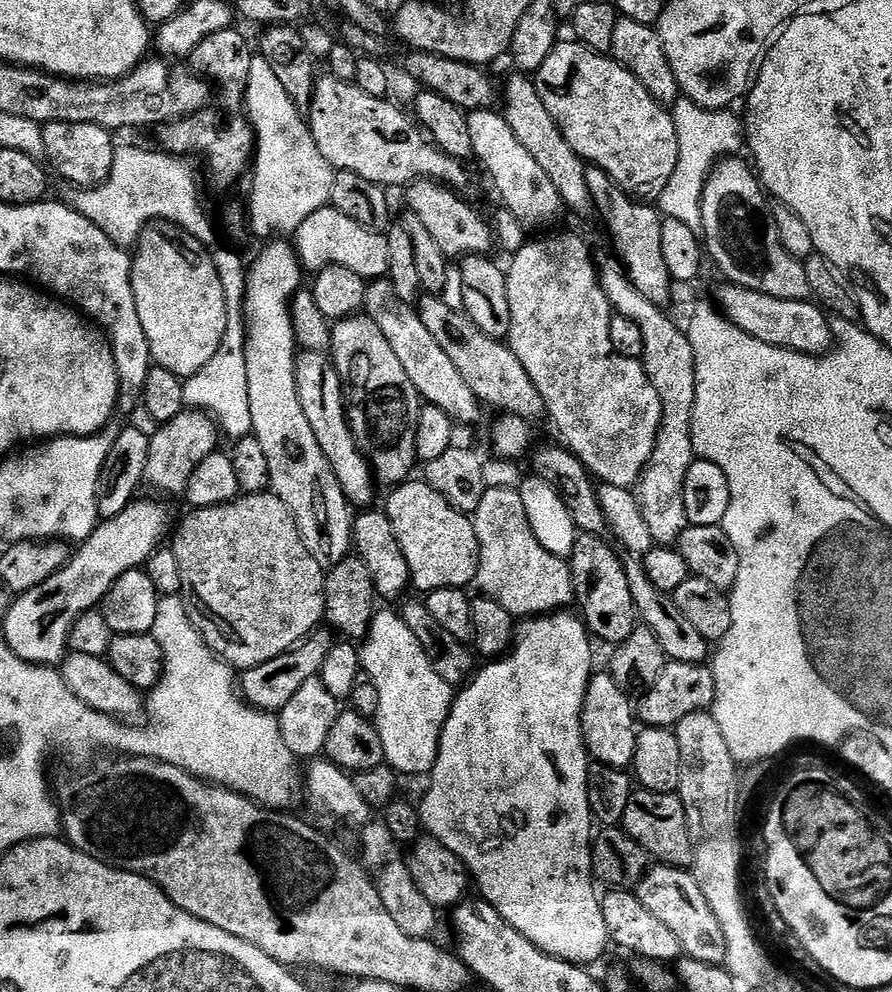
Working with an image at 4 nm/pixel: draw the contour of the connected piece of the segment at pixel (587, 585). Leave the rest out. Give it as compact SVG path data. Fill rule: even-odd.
M587 534L577 537L572 544L570 567L574 600L577 605L580 603L579 615L597 641L605 640L608 646L621 644L623 640L630 638L630 634L638 626L636 607L632 605L628 579L624 574L624 563L616 558L613 545L608 545L607 539Z

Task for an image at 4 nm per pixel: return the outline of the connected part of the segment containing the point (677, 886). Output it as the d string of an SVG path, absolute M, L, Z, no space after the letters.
M652 866L635 885L634 895L662 926L667 926L678 938L683 955L690 960L723 965L726 958L725 938L710 904L702 894L695 875L682 868Z

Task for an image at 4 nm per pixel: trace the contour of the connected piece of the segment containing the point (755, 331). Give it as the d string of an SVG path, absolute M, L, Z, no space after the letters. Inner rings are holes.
M727 282L721 285L716 292L715 303L725 318L738 326L738 330L775 348L791 348L793 352L801 352L807 356L821 355L833 347L834 328L830 320L828 324L829 317L819 303L811 299L770 298L770 294Z

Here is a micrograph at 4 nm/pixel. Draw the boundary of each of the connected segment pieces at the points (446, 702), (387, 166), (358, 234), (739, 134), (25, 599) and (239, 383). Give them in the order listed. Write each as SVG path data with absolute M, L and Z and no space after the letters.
M377 611L359 653L361 669L367 675L369 672L374 682L374 723L379 730L385 763L402 776L431 773L436 764L436 748L440 745L441 730L452 708L453 685L438 678L432 661L422 650L418 638L414 638L410 626L406 626L399 611Z
M324 74L315 81L312 102L306 112L314 142L333 169L353 172L366 182L393 190L416 180L435 180L453 190L464 190L468 172L461 161L448 156L417 125L413 117L391 104L391 99L374 98L355 82Z
M331 206L314 210L314 214L310 214L310 218L306 218L306 222L296 228L294 247L305 273L315 274L330 266L346 266L346 270L354 270L354 274L363 276L368 282L388 275L389 257L385 233L362 226L354 222L354 218L346 218L342 210Z
M681 98L671 105L672 121L678 130L678 166L670 174L670 182L658 197L660 208L667 219L683 222L690 230L699 233L702 229L702 194L714 165L721 158L737 155L745 147L744 121L732 110L703 108L694 101Z
M133 499L117 516L105 519L97 524L88 539L79 545L80 548L71 553L70 559L64 567L58 569L46 582L34 586L29 592L19 593L13 599L8 612L2 617L2 634L10 646L10 650L18 658L31 664L41 666L56 666L63 661L69 651L68 635L74 622L84 612L93 611L97 606L103 605L104 595L114 586L118 578L127 572L135 572L141 566L147 565L153 552L157 551L160 539L168 528L168 512L156 500Z
M228 323L226 332L218 350L214 350L214 358L184 380L184 402L189 409L210 413L218 421L219 429L231 438L243 438L253 435L250 386L246 378L246 334L233 323Z

